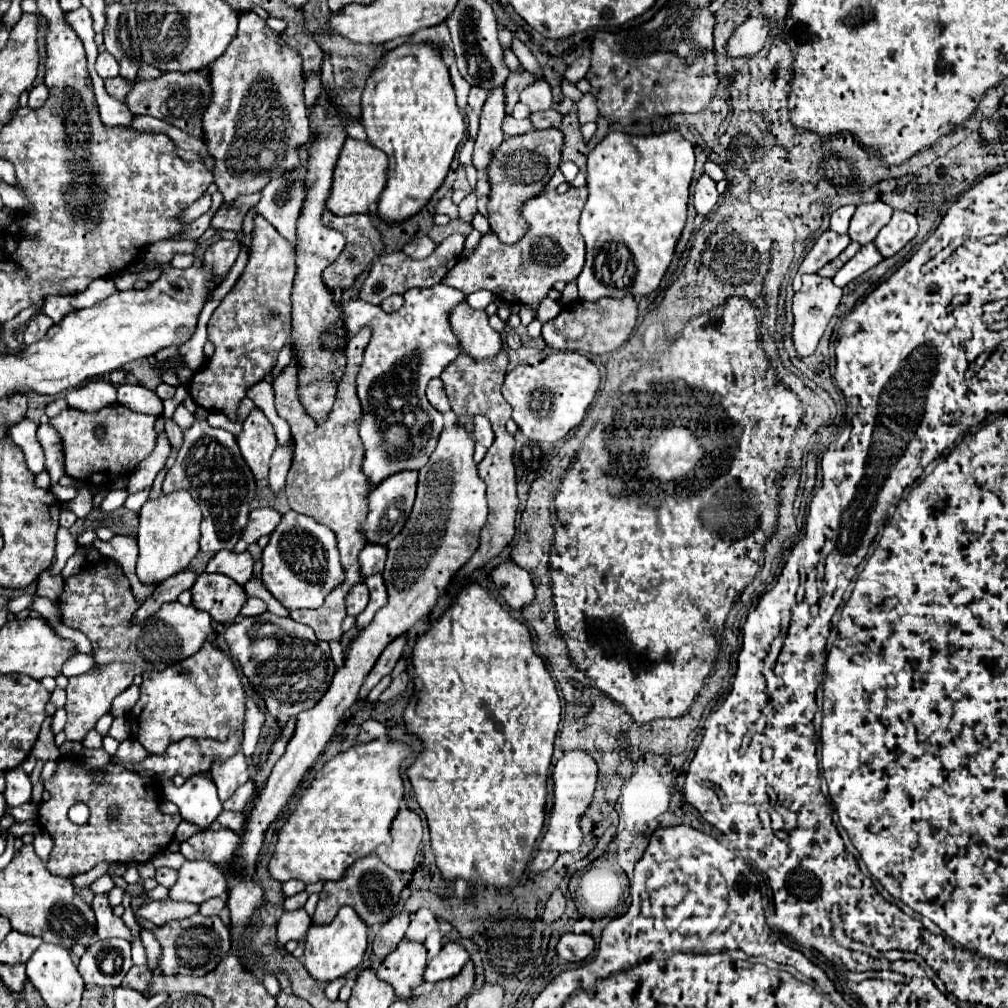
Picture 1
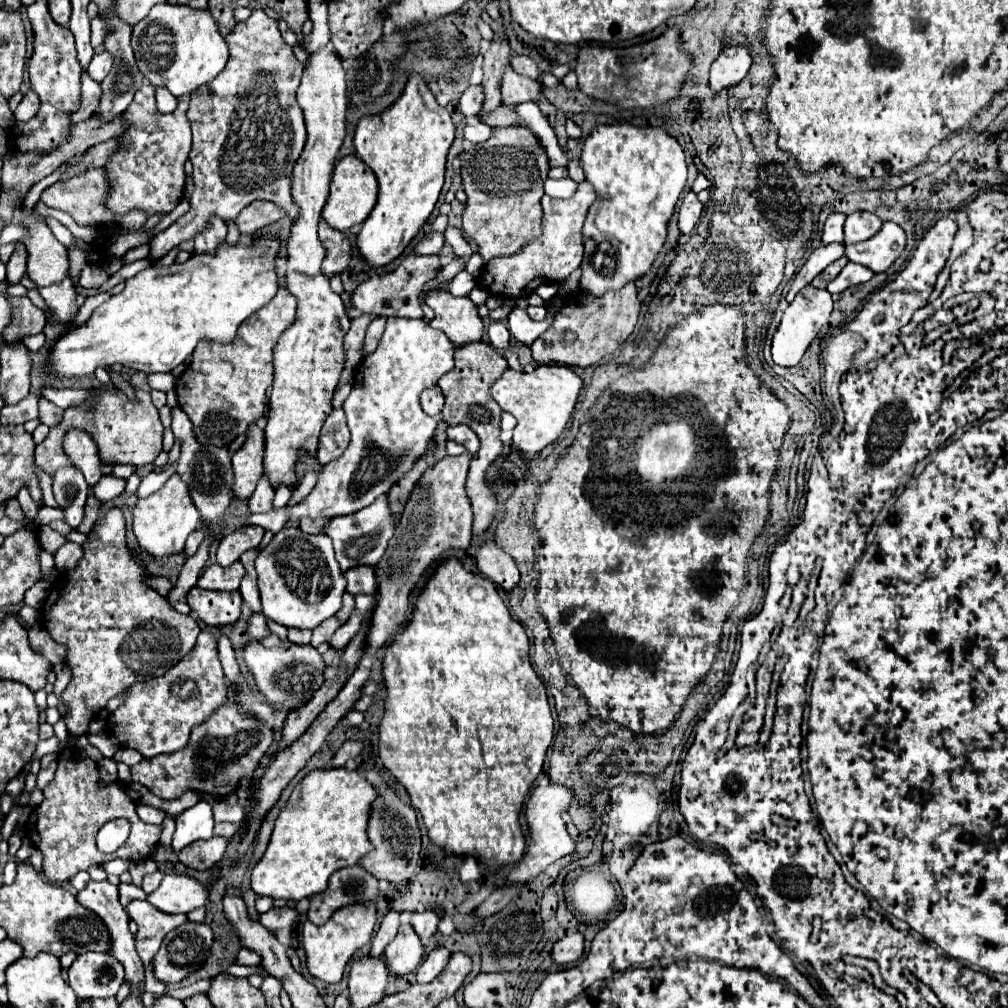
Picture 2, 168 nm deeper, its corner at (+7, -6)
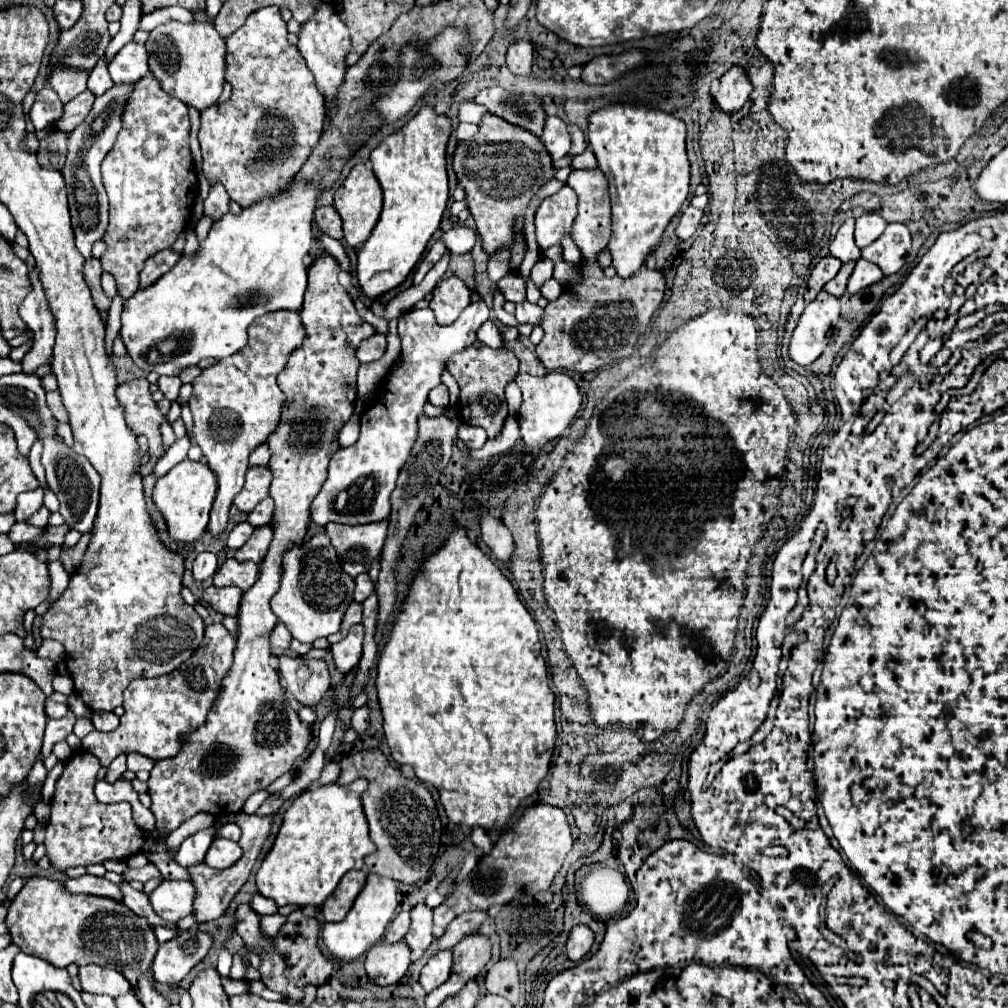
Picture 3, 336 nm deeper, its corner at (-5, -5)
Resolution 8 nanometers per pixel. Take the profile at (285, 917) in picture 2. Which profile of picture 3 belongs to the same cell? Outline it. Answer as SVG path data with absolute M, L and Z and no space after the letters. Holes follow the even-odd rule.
M272 914L272 916L262 916L260 918L260 926L262 926L262 934L266 936L266 938L272 938L272 934L278 934L278 928L280 928L280 924L284 922L284 916L280 916L280 914Z

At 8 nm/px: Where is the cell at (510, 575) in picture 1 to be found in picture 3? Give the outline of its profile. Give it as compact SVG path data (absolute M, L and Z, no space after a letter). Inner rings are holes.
M486 514L480 518L480 526L482 526L482 540L492 550L492 554L504 564L510 562L510 554L514 550L514 540L512 540L510 530L502 524L502 520Z

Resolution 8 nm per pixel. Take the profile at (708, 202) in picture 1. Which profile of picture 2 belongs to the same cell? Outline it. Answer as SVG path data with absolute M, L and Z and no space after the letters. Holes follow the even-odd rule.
M688 191L684 201L682 201L682 207L680 207L680 231L682 233L692 233L696 223L700 221L700 215L702 215L702 209L704 205L698 201L698 195L694 191Z

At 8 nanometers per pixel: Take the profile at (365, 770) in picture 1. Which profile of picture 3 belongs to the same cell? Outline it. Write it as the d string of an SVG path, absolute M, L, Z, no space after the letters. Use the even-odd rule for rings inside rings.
M356 780L348 786L338 786L338 784L328 784L328 786L318 786L314 790L302 792L286 810L282 818L282 826L276 834L274 846L266 854L260 870L256 872L256 886L258 892L264 898L270 898L276 902L276 906L320 906L338 886L340 878L348 870L362 870L364 868L364 858L376 850L368 836L368 824L360 806L360 794L366 788L366 780Z

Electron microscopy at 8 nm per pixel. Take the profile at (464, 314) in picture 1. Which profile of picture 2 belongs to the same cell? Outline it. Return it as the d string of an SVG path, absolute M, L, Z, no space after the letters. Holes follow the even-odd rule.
M434 291L426 297L424 303L434 311L430 325L452 339L456 347L464 347L482 339L483 321L470 297L454 297L450 293Z

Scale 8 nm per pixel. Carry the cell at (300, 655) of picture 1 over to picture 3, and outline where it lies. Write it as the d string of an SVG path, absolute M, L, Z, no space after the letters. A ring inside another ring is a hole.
M278 656L280 676L286 690L308 708L316 708L318 702L330 688L330 674L324 660L294 660L288 656Z

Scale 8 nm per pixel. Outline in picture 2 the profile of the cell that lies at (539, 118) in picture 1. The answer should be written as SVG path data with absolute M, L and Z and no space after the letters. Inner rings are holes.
M500 105L500 107L498 107L498 111L494 111L494 113L490 113L490 115L482 115L482 117L480 117L480 121L482 121L482 123L488 123L490 127L524 125L524 123L518 119L518 115L516 115L514 111L510 111L508 107L504 107L504 105Z

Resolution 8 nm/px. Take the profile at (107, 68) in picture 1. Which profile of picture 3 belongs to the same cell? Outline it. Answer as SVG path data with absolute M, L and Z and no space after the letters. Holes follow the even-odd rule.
M126 44L108 66L114 84L134 84L148 72L148 52L144 44Z

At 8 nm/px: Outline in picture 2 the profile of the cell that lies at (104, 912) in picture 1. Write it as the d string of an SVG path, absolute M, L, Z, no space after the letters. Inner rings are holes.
M90 881L88 887L76 895L76 899L78 899L78 903L82 907L90 909L92 913L96 913L102 919L102 923L108 929L108 937L110 937L110 953L126 967L124 969L126 971L126 979L132 983L132 989L138 989L140 987L140 979L144 979L142 977L144 975L144 967L140 963L140 957L136 955L136 949L134 949L134 935L128 929L128 915L126 915L124 907L118 901L118 887L110 885L108 881L100 881L100 883L98 881Z

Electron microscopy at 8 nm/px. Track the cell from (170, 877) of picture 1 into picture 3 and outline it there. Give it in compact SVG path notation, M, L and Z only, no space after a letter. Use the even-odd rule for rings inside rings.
M144 866L144 868L126 868L126 872L122 874L122 878L126 882L132 882L132 880L140 880L140 882L148 882L152 878L158 878L160 872L156 870L156 866Z

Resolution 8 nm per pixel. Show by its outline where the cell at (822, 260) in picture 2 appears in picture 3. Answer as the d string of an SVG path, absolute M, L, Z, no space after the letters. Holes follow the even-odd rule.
M832 256L822 258L822 260L814 266L814 270L812 270L812 274L810 274L810 280L808 280L806 294L804 294L806 304L812 302L812 300L816 298L816 294L838 274L840 266L842 266L840 260L836 260L836 258L832 258Z

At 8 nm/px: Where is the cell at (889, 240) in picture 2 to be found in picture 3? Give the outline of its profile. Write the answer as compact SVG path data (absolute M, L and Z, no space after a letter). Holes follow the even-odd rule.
M888 224L884 234L876 242L862 248L862 258L874 262L884 272L884 276L890 276L904 266L908 252L910 252L908 228L904 224Z

